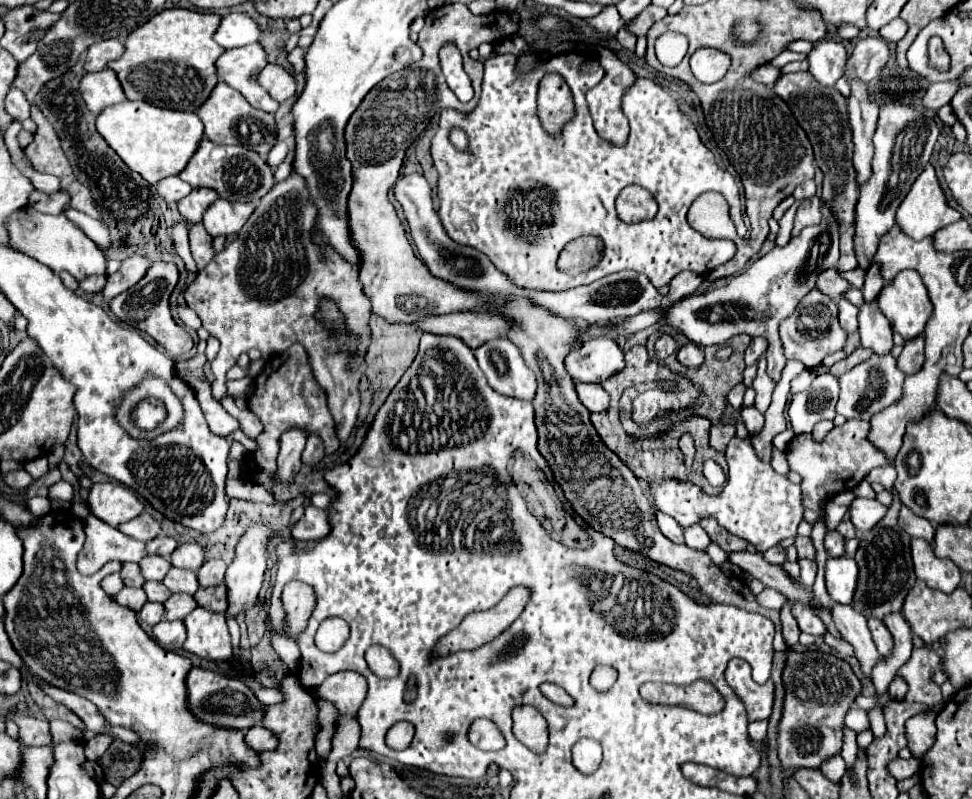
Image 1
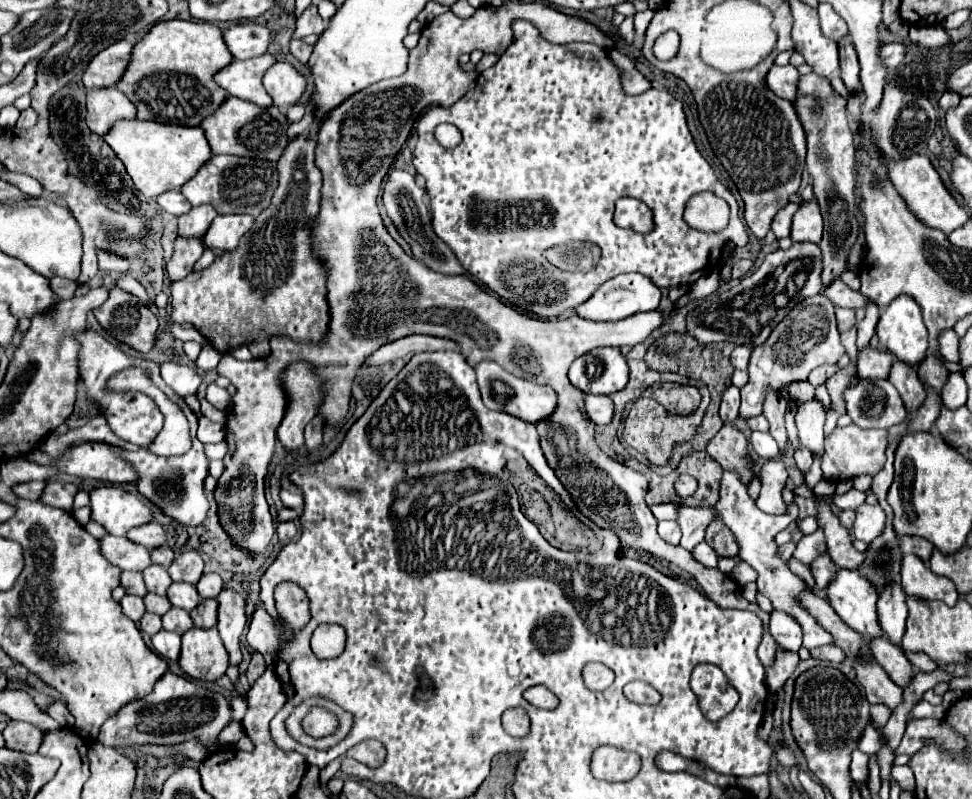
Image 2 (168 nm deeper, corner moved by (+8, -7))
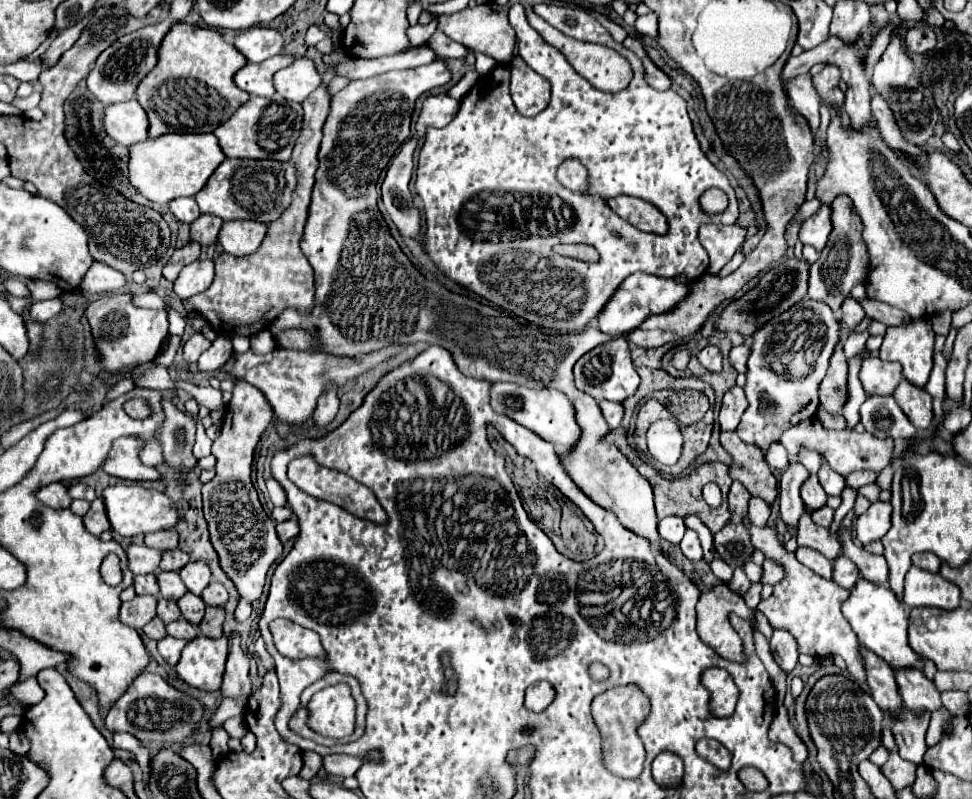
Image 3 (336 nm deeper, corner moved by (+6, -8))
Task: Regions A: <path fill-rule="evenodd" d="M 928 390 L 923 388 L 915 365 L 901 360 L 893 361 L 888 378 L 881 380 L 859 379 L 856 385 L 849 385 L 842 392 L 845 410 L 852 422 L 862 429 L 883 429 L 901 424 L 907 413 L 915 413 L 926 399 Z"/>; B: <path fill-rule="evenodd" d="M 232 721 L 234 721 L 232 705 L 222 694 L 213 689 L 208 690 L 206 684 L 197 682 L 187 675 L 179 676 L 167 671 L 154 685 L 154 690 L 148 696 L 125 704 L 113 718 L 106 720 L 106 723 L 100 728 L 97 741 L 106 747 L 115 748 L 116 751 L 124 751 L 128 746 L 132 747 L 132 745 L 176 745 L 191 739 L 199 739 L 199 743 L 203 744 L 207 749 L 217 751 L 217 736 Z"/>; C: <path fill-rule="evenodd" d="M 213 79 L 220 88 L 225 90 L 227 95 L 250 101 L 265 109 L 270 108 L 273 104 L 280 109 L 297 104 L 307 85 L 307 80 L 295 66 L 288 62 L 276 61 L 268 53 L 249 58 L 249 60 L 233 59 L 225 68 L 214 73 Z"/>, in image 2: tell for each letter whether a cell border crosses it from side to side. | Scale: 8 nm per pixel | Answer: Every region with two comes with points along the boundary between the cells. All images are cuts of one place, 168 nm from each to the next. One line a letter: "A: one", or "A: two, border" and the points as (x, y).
A: two, border (888, 379), (898, 392), (902, 403), (908, 411)
B: one
C: two, border (276, 62), (261, 78), (263, 88), (273, 103)

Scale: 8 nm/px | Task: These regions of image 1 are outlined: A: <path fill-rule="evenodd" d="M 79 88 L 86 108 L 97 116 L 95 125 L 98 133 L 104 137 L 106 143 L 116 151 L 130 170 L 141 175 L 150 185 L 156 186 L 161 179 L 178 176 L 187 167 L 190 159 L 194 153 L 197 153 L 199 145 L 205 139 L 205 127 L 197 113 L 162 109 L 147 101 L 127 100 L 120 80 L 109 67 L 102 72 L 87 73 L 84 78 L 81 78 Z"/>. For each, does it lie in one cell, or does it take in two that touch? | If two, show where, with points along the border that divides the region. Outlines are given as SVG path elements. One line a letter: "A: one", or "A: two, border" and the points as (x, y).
A: two, border (127, 100), (111, 104), (97, 116)

